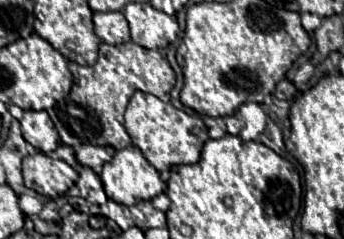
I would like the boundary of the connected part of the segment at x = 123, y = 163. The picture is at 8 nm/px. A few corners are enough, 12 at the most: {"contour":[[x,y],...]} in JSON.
{"contour":[[137,147],[103,165],[107,197],[127,207],[167,189]]}

